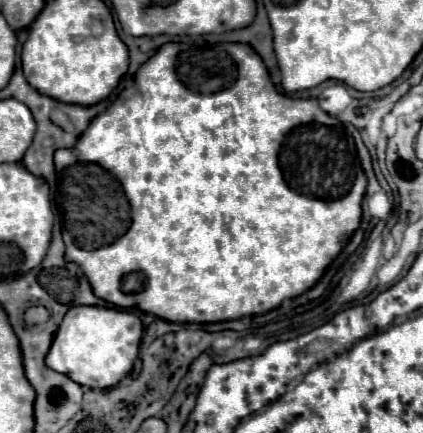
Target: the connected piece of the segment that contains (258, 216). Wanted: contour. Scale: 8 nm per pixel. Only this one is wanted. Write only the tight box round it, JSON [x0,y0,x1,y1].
[54,43,366,323]

